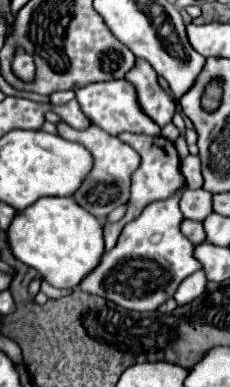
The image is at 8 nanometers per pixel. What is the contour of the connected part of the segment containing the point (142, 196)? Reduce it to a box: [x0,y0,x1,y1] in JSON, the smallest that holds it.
[104,133,184,251]

